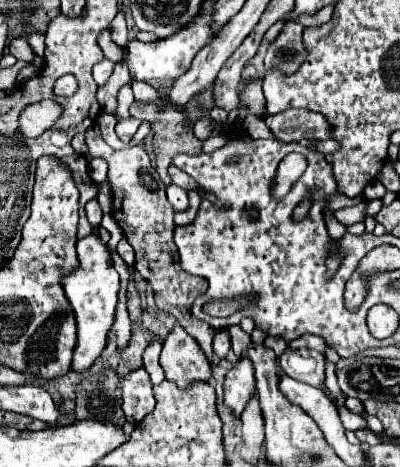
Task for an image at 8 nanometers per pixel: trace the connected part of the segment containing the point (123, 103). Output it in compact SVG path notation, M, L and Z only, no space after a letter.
M126 84L126 86L120 90L120 94L118 94L118 112L116 112L116 120L118 120L118 122L130 118L130 112L128 112L128 110L130 110L132 102L134 102L134 94L132 94L130 84Z

